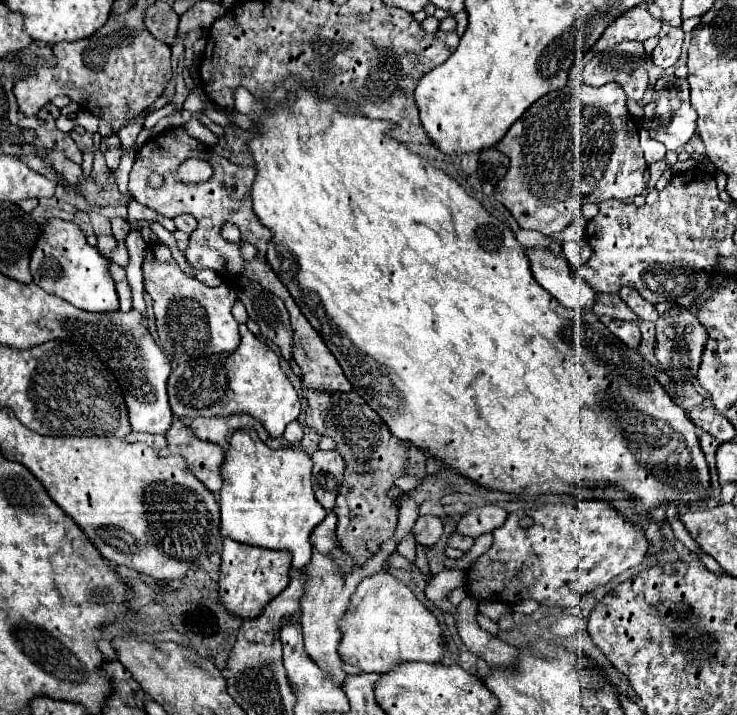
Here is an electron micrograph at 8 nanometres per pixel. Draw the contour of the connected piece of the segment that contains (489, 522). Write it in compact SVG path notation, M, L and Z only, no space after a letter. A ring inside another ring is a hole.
M488 504L482 508L472 508L458 520L456 532L462 536L476 538L476 536L492 532L494 528L504 524L506 516L508 516L506 510L502 510L500 506L494 506L494 504Z

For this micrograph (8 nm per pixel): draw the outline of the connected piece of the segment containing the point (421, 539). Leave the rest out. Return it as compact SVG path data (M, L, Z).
M420 516L412 530L418 544L434 546L442 536L442 520L436 516Z

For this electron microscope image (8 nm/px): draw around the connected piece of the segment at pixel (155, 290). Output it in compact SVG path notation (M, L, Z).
M148 244L144 262L144 288L154 300L154 316L164 354L174 362L188 362L214 352L234 352L240 344L238 322L232 316L232 306L238 300L236 290L228 284L210 288L186 276L170 256L164 244Z

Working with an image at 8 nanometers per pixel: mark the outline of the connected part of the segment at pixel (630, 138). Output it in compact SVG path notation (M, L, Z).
M566 84L558 92L550 92L534 102L522 118L518 118L506 136L496 144L510 158L508 176L494 188L494 198L514 216L524 230L538 230L552 236L564 230L578 214L584 202L600 204L604 200L628 200L644 190L646 160L638 146L638 128L628 114L626 94L618 84L590 88L586 84Z

